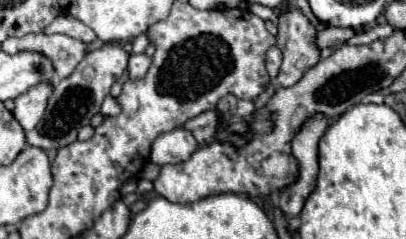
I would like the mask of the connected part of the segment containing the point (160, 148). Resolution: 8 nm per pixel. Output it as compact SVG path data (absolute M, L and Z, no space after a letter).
M179 126L171 132L161 134L153 142L151 150L151 162L163 166L163 164L179 164L191 158L191 154L197 150L197 140L191 130Z

